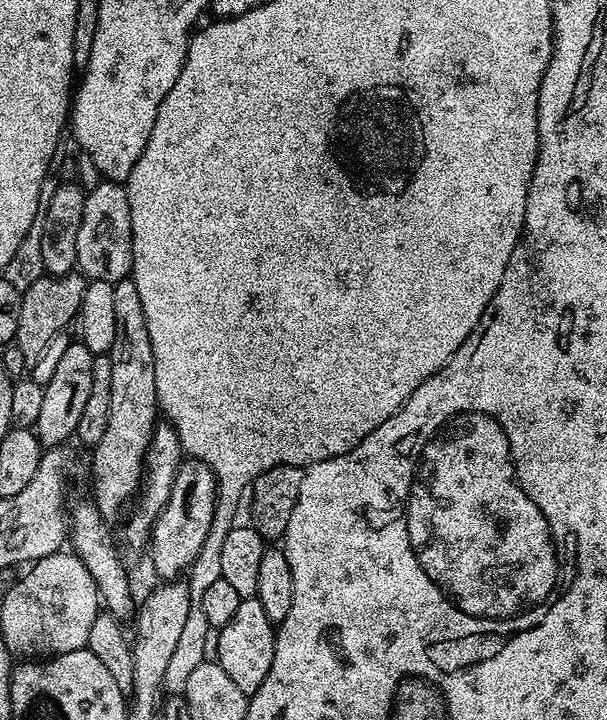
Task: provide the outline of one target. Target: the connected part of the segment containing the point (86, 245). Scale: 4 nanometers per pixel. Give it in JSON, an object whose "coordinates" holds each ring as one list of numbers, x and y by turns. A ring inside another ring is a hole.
{"coordinates":[[100,182,84,197,82,230,78,230,76,262,89,281,101,280,116,285,132,274,132,227,128,189,120,182]]}

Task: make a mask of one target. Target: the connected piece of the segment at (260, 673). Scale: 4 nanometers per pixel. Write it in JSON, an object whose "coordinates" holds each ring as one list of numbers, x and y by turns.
{"coordinates":[[255,598,241,599,238,611,234,618,226,622,215,633,216,656,215,663,226,670,226,674,235,682,242,691,253,693,266,682,266,674,270,674,270,666,274,662,276,649,276,628,266,618,266,610,262,610,262,602]]}

